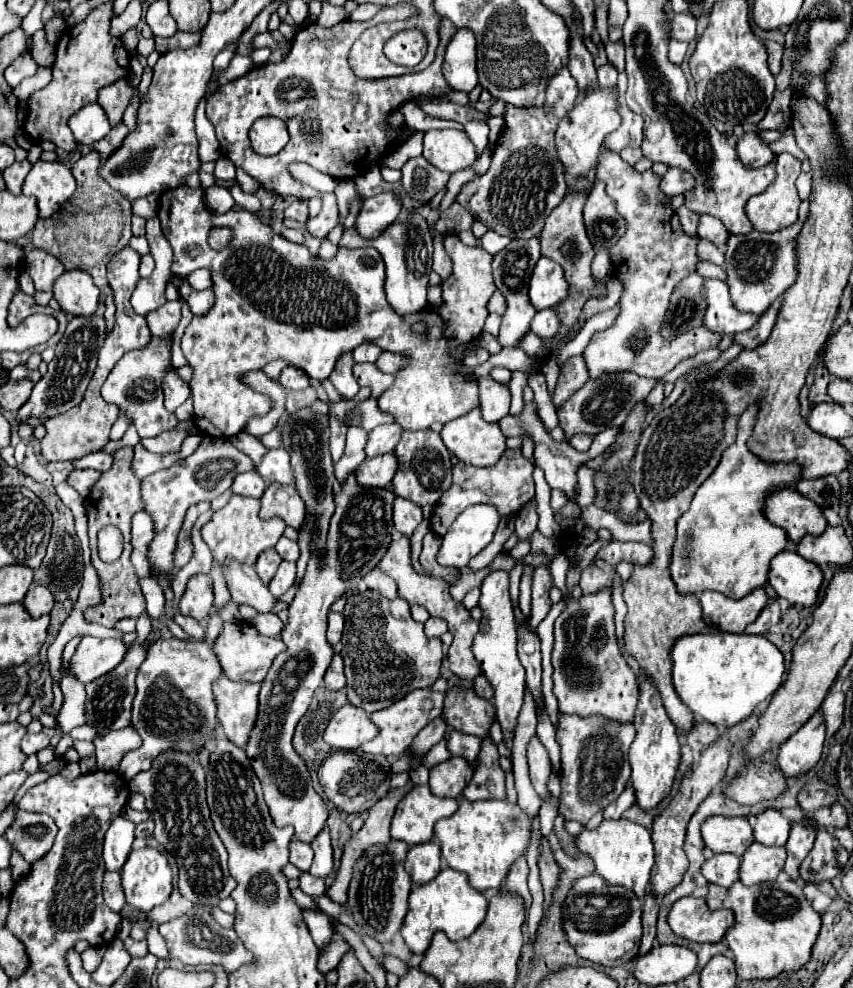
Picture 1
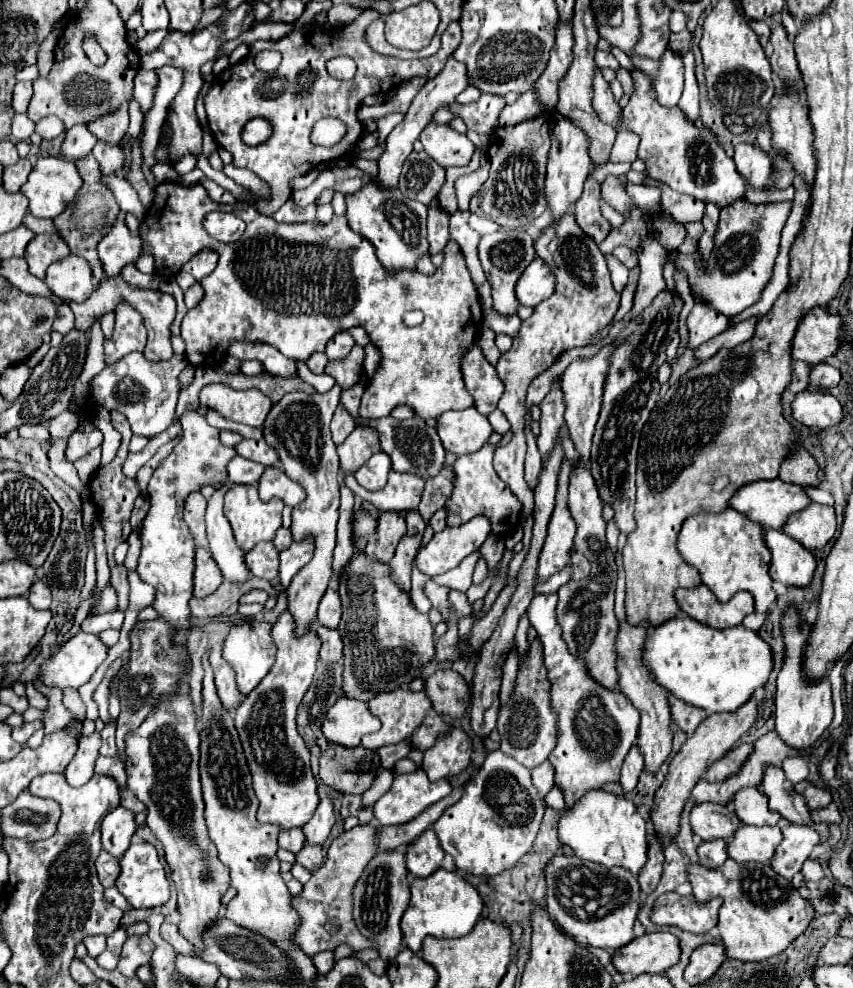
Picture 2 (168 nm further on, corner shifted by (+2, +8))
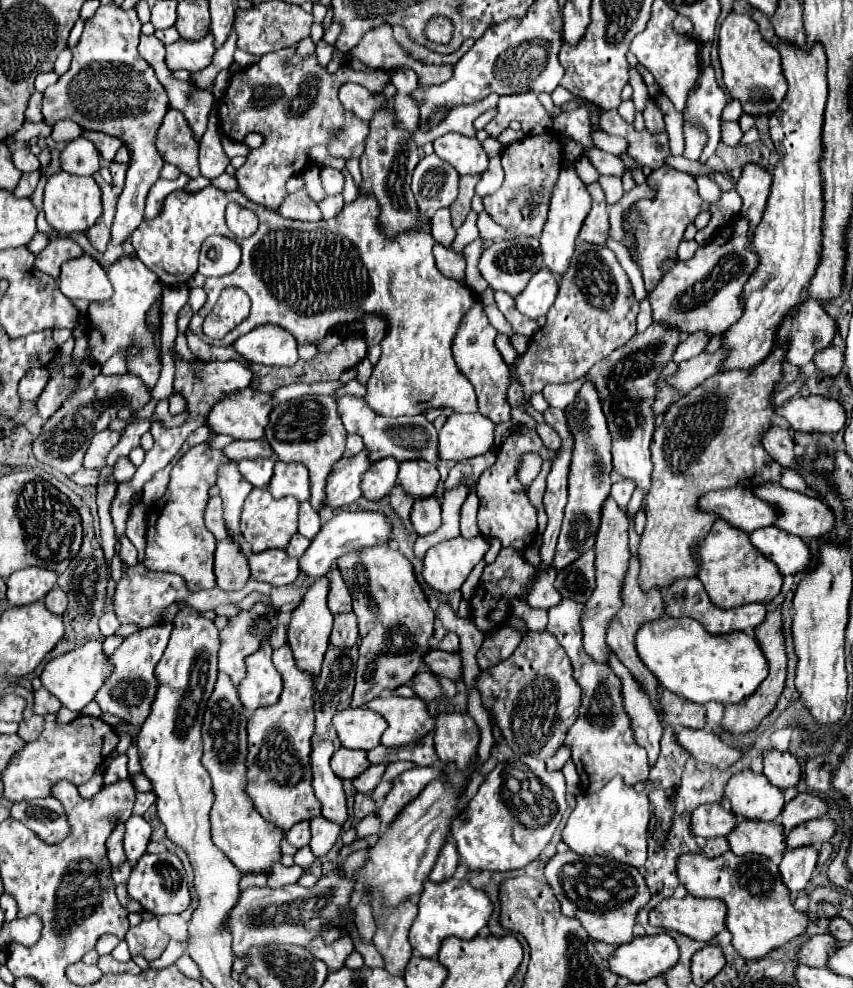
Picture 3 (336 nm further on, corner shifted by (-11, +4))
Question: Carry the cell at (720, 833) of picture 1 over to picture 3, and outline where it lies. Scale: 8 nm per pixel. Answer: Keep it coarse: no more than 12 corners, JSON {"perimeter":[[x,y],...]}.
{"perimeter":[[721,803],[691,813],[697,837],[729,835],[737,819]]}

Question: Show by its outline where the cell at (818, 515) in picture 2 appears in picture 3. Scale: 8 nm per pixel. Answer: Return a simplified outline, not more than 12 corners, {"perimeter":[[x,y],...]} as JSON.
{"perimeter":[[763,483],[753,493],[775,507],[775,525],[819,537],[835,523],[817,497]]}

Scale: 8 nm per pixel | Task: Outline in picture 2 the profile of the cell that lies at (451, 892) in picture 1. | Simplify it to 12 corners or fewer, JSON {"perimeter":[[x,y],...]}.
{"perimeter":[[460,875],[414,879],[400,927],[408,949],[426,935],[464,937],[484,909]]}

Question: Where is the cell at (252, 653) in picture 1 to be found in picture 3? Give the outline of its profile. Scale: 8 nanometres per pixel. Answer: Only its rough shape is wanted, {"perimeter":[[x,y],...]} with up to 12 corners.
{"perimeter":[[265,643],[237,689],[247,711],[275,705],[283,683]]}

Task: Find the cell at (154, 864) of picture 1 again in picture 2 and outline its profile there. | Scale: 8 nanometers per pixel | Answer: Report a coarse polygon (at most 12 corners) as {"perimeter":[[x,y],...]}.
{"perimeter":[[150,843],[130,845],[116,887],[132,907],[168,901],[170,883]]}

